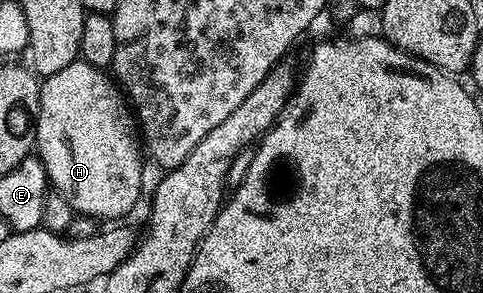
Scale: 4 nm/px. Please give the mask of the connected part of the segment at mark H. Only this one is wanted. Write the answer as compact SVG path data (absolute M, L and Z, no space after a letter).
M76 60L73 64L61 68L61 72L53 72L42 79L39 88L39 114L35 117L34 149L37 151L37 157L45 164L48 183L54 187L58 194L65 196L65 200L69 200L69 204L75 209L76 215L87 215L98 220L104 220L104 218L111 218L107 220L123 220L126 219L123 217L138 204L139 197L144 193L141 188L141 168L143 167L144 159L142 157L139 158L141 142L137 137L137 119L128 99L121 93L114 77L106 69L82 60Z

